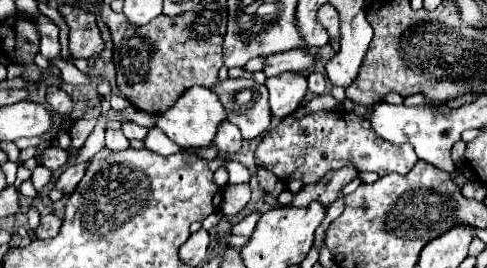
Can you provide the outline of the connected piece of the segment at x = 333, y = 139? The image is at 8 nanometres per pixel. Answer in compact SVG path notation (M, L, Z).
M316 111L302 119L288 115L266 133L256 149L258 167L272 171L282 181L300 179L304 185L320 181L328 171L348 163L358 165L358 171L374 171L380 177L388 173L406 175L418 161L412 145L394 145L374 133L370 123L356 113L346 111Z

